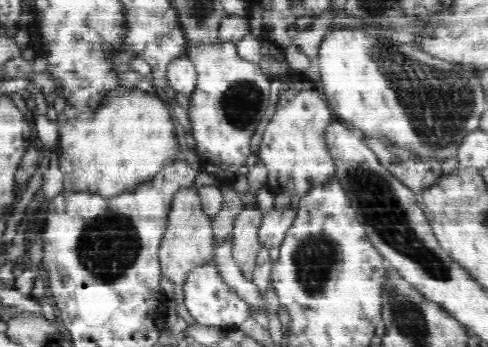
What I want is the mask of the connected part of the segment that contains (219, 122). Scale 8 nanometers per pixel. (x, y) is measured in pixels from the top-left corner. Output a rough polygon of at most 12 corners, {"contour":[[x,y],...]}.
{"contour":[[232,42],[193,44],[200,169],[234,179],[272,76]]}

